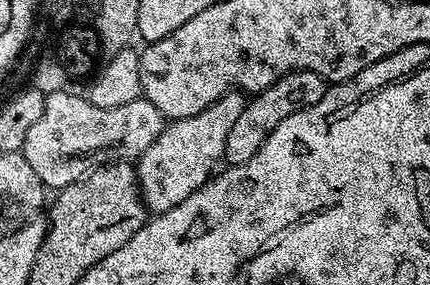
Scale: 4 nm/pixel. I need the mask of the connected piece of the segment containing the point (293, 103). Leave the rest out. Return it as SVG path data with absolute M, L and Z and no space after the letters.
M293 70L290 74L280 76L268 88L253 95L247 101L244 112L240 112L236 125L228 132L228 141L224 143L222 153L225 165L235 166L252 160L252 156L256 156L256 152L260 152L260 144L264 144L264 140L268 140L268 136L274 131L276 124L280 124L280 120L288 120L288 116L300 112L305 106L316 104L327 89L326 79L320 77L316 72Z

